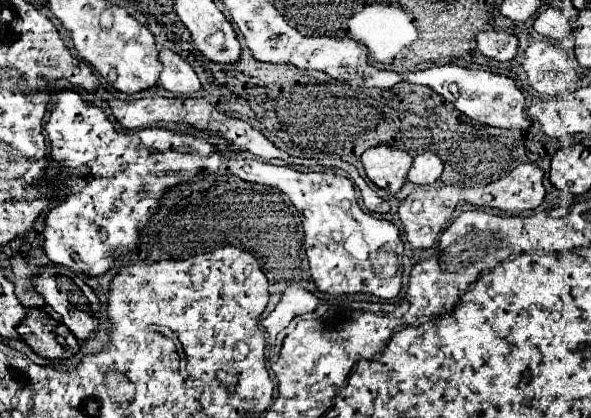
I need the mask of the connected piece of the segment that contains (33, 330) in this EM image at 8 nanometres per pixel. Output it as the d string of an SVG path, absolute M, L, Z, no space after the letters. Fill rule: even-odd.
M28 309L28 317L18 325L18 333L36 355L50 361L70 359L80 349L78 339L66 329L66 325L58 323L42 309Z

